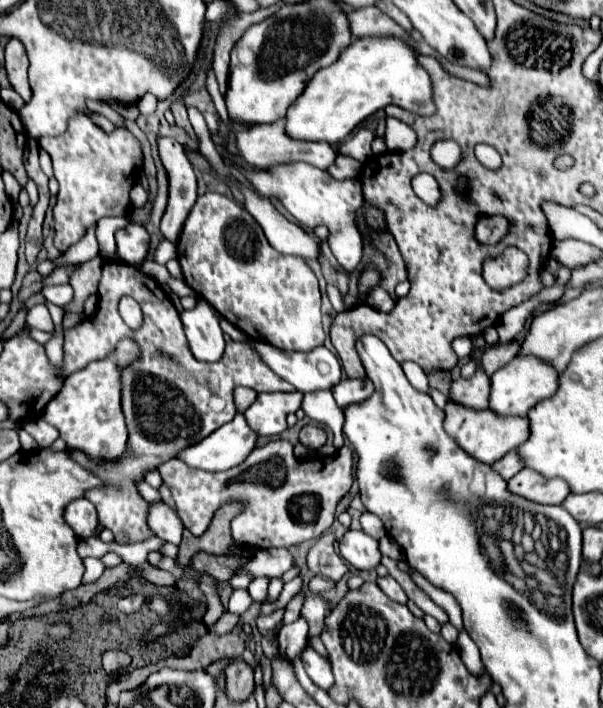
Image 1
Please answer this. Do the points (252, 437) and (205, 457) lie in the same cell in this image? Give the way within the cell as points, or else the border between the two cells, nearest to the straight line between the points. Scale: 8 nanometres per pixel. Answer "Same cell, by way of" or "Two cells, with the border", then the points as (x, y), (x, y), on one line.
Same cell, by way of (245, 446), (205, 453)

